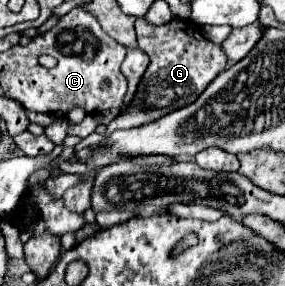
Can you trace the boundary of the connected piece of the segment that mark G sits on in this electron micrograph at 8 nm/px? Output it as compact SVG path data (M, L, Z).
M137 18L135 30L139 48L151 58L151 64L139 84L139 90L131 106L113 122L109 122L107 134L119 128L133 128L155 122L161 116L173 112L175 108L189 106L199 98L199 94L209 86L209 82L227 66L227 56L221 44L209 42L203 36L201 28L191 20L171 20L169 24L153 26L147 24L145 18Z

